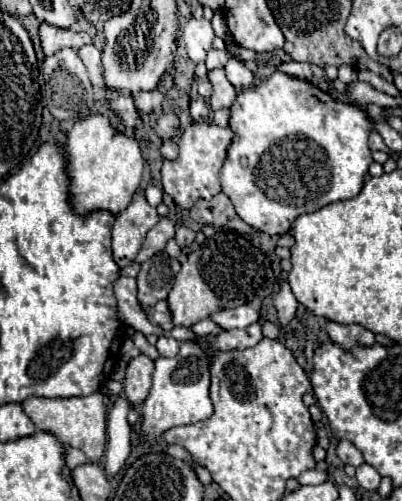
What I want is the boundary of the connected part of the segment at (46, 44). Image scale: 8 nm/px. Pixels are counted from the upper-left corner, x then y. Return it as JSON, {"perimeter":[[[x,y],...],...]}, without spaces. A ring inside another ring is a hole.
{"perimeter":[[[49,23],[39,25],[39,39],[41,39],[41,49],[45,55],[51,55],[63,47],[79,49],[79,47],[91,43],[91,37],[85,31],[59,29],[59,27],[53,27]]]}

